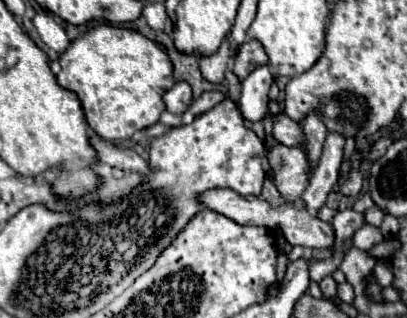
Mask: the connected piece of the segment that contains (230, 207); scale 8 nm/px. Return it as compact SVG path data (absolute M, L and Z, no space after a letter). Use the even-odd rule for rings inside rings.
M216 188L202 194L202 204L214 212L224 214L226 218L238 222L238 224L252 224L252 226L264 226L264 228L280 228L284 238L292 246L304 246L304 248L330 248L334 244L334 230L330 224L322 222L318 216L306 212L302 206L282 204L278 208L272 208L268 202L264 202L258 196L242 196L228 188Z

